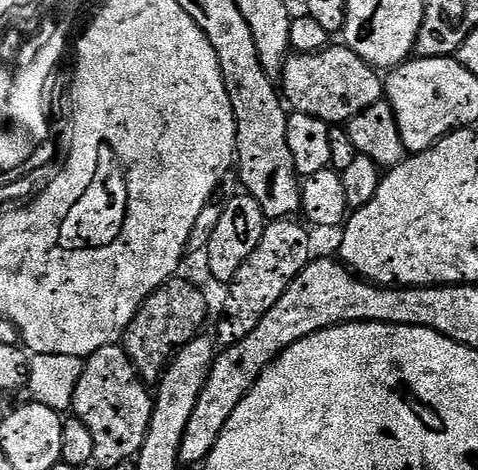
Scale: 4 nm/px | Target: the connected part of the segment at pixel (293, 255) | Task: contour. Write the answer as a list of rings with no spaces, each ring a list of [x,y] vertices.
[[[274,219],[267,224],[260,243],[256,243],[256,251],[244,259],[244,267],[236,271],[236,279],[229,282],[230,298],[218,325],[216,337],[223,346],[235,345],[244,339],[244,335],[252,335],[256,331],[256,323],[276,307],[276,299],[288,291],[292,279],[304,271],[304,267],[312,259],[310,253],[310,233],[301,220]]]

